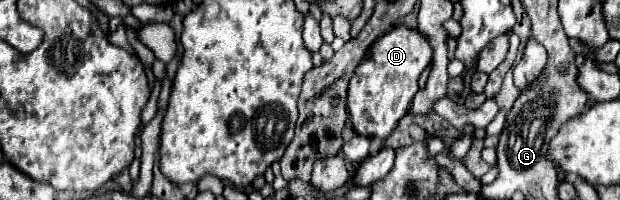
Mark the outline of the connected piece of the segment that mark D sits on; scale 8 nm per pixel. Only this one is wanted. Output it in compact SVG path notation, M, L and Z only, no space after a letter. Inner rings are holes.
M396 25L372 43L348 87L348 113L358 135L370 139L386 139L398 121L408 113L414 95L418 93L418 79L432 63L432 45L418 29Z

